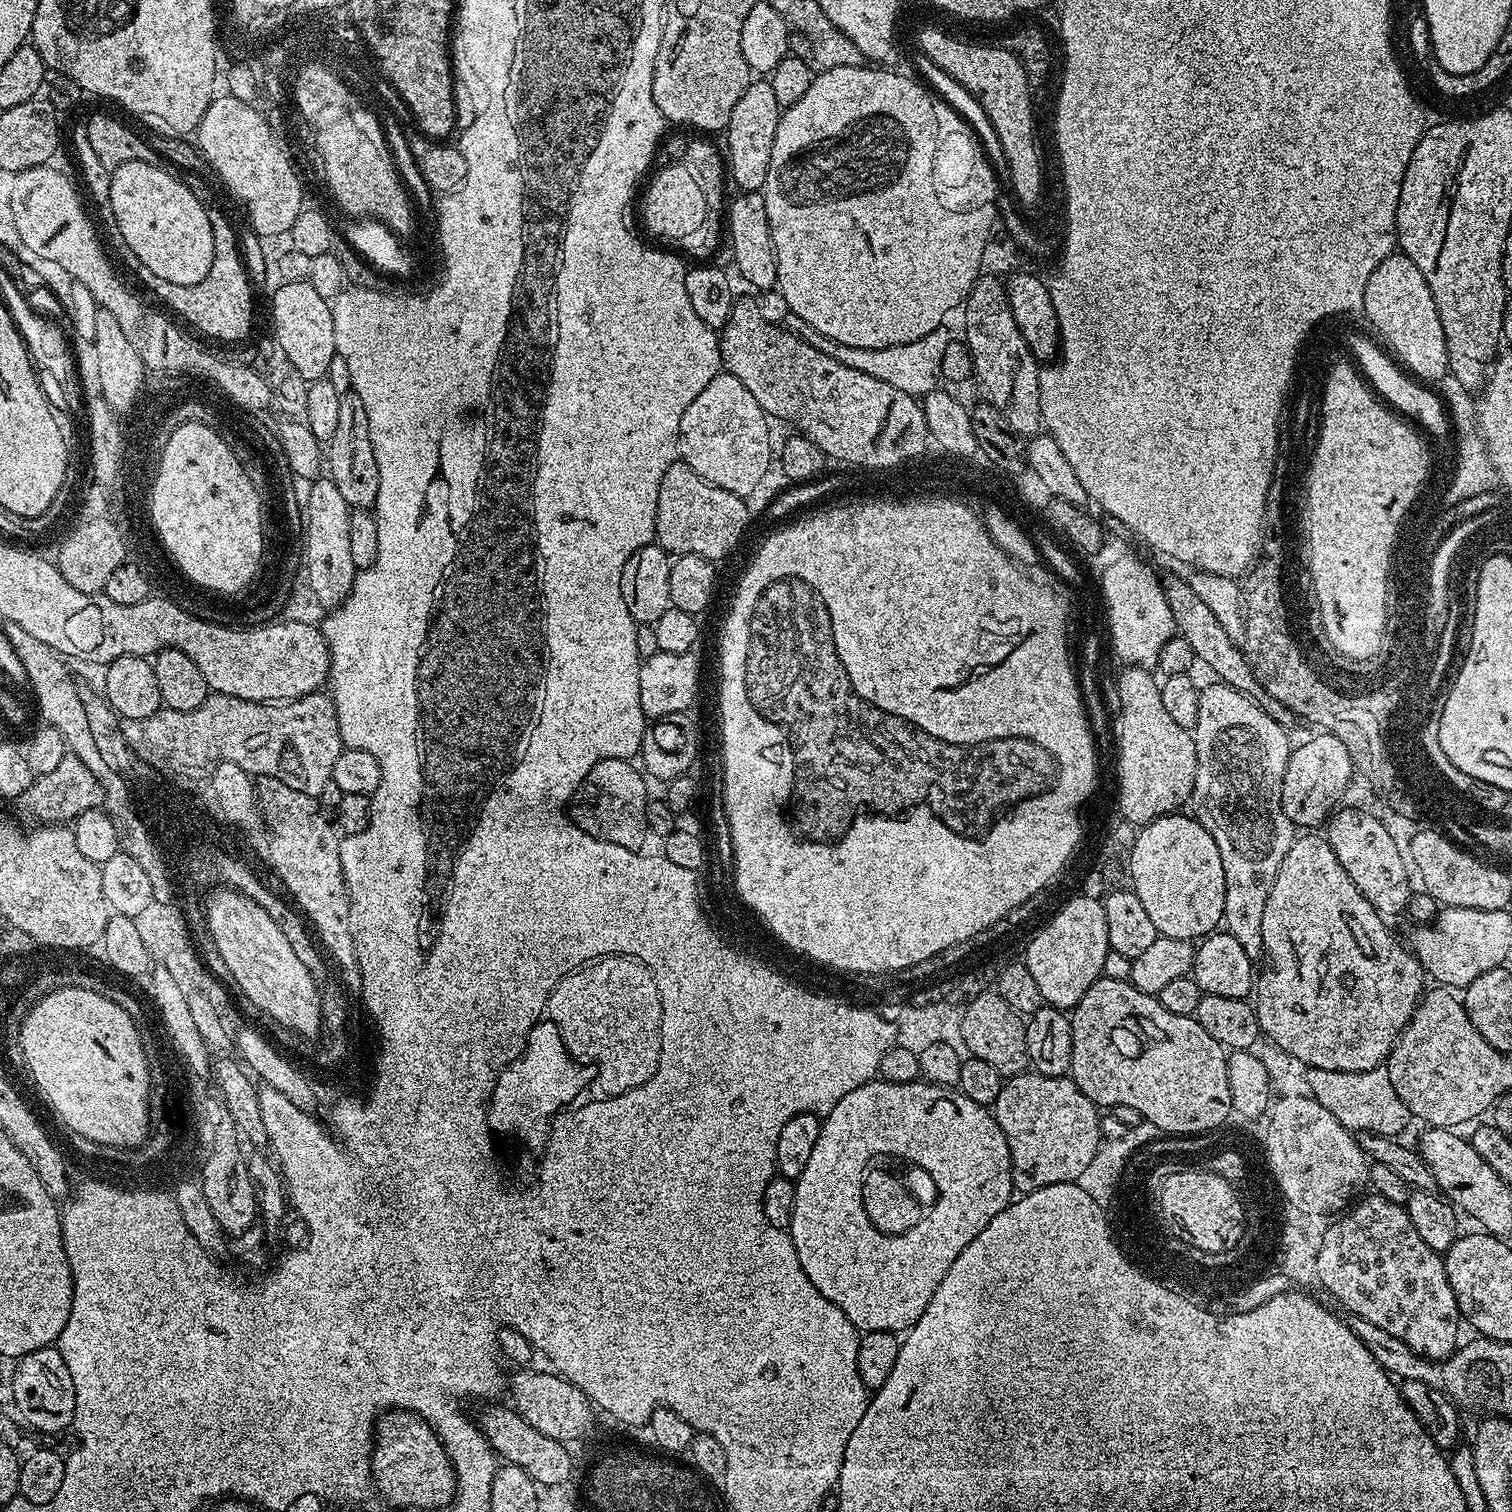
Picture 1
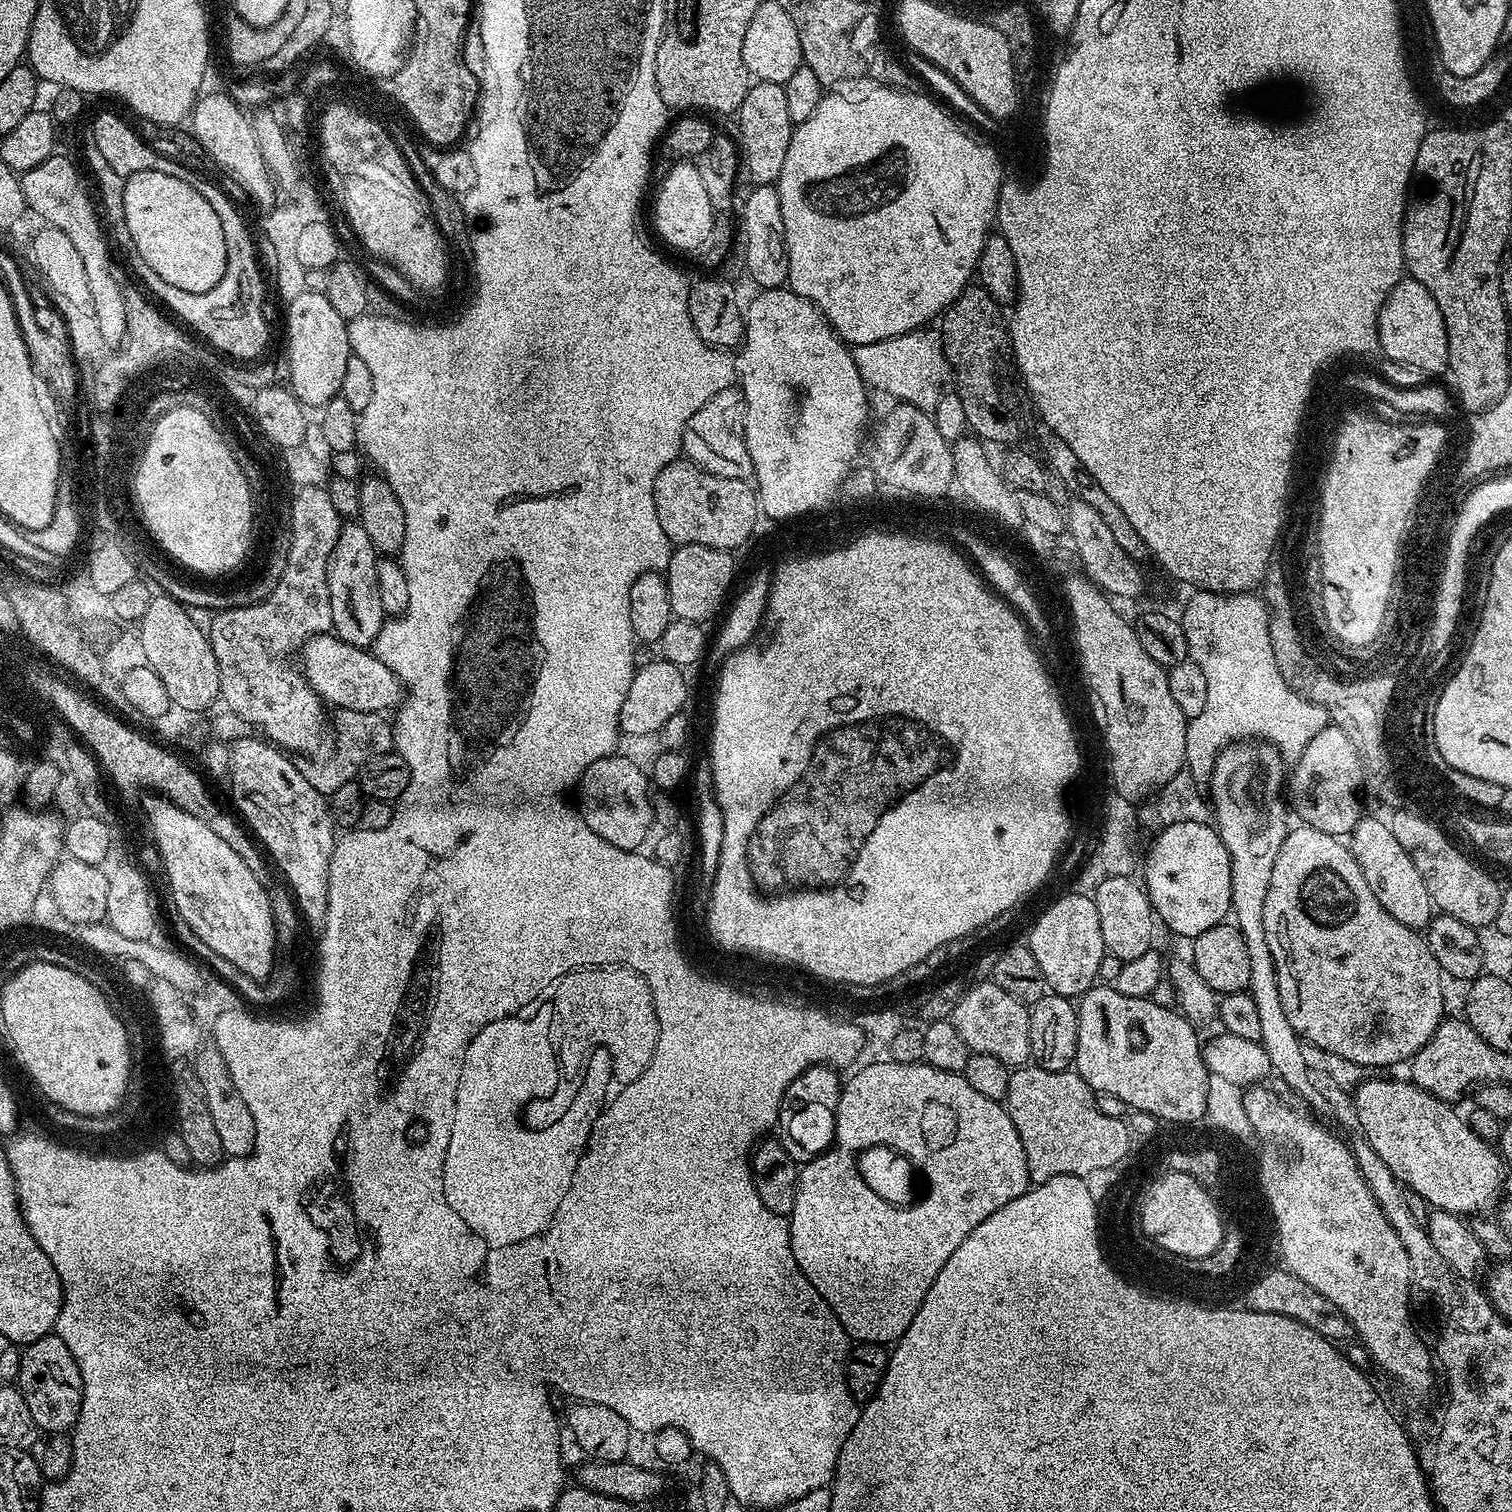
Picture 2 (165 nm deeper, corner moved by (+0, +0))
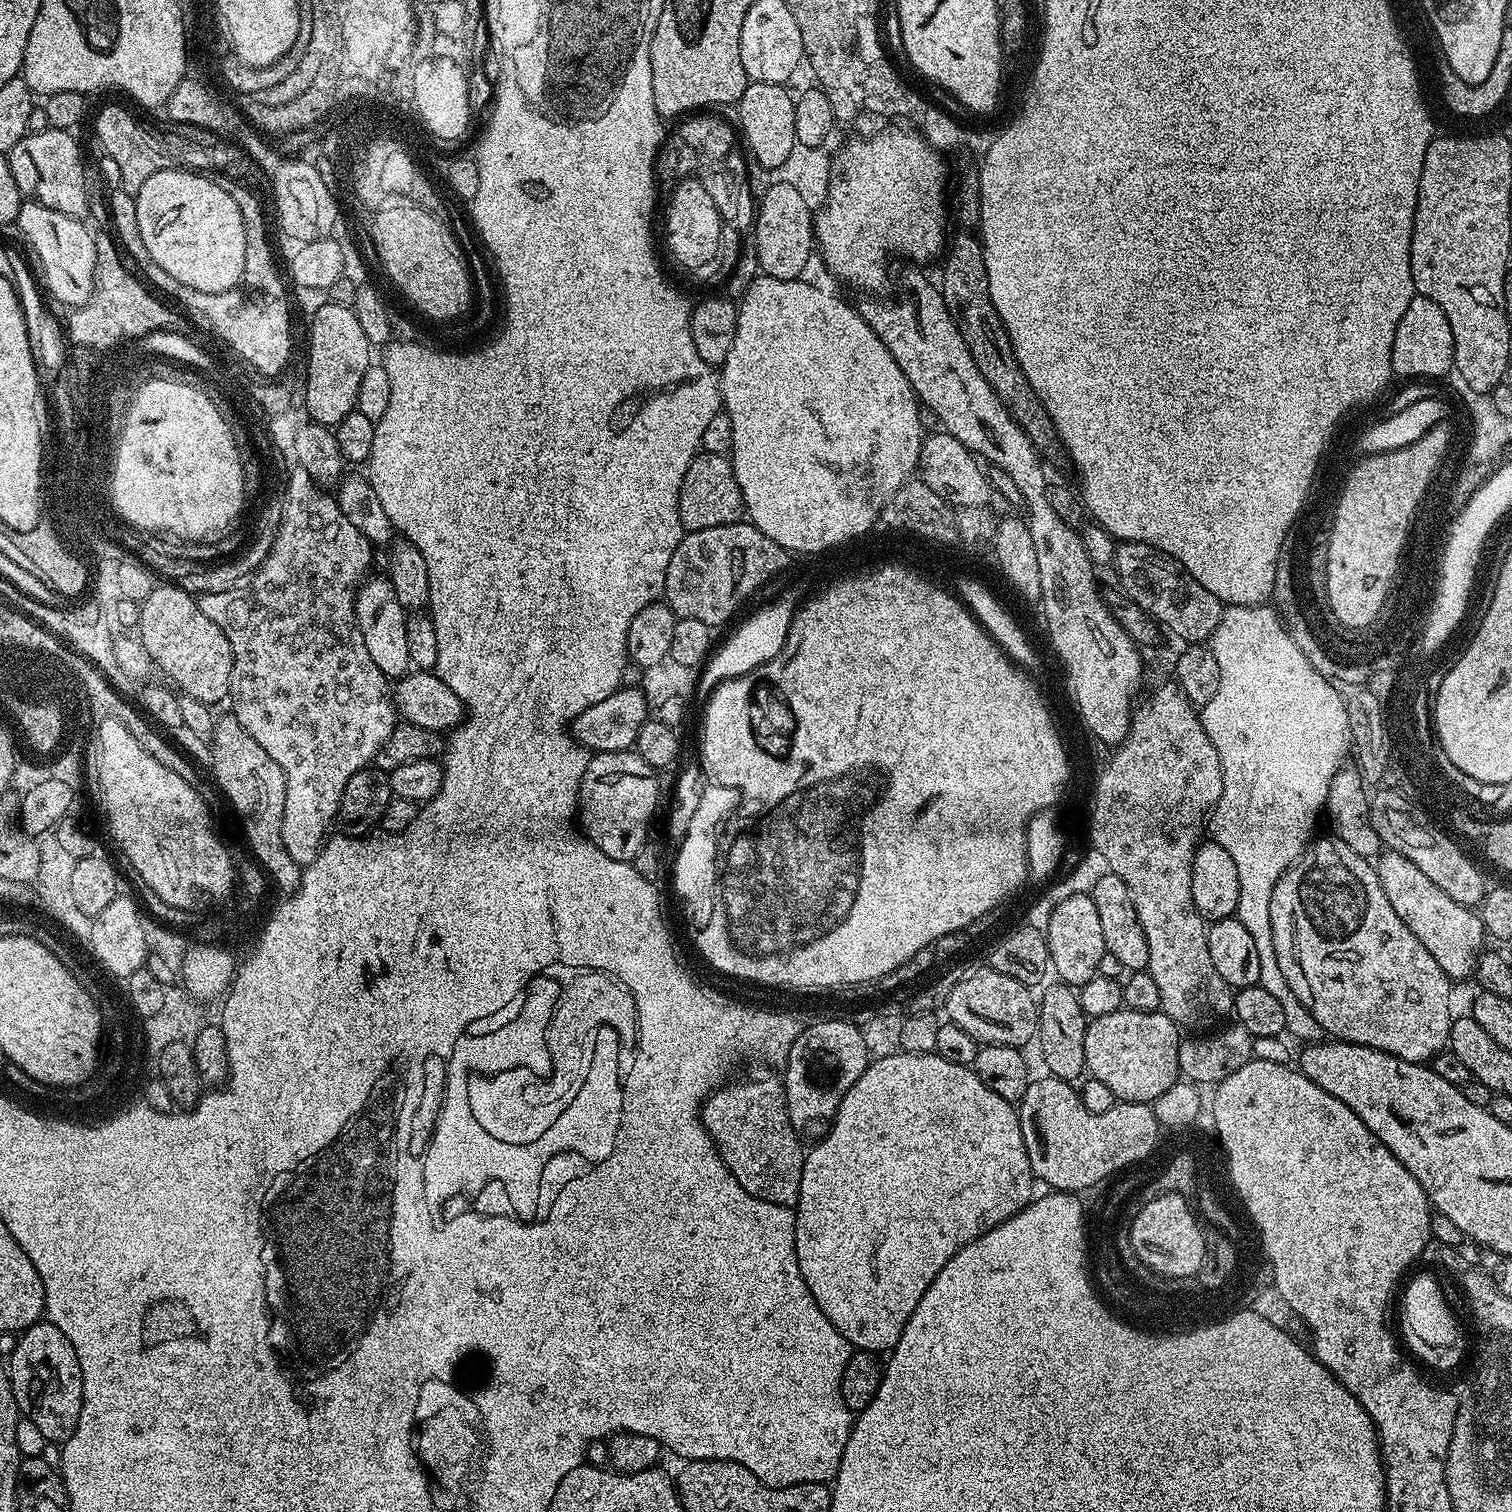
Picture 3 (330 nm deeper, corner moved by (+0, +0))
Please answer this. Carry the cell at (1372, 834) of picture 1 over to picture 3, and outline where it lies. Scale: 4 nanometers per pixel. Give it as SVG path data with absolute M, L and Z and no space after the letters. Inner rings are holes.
M1391 850L1381 851L1374 867L1386 898L1390 898L1390 906L1394 906L1394 914L1398 914L1402 922L1406 922L1410 934L1414 934L1414 938L1418 938L1418 942L1426 946L1426 951L1434 958L1434 962L1438 962L1438 966L1442 966L1449 980L1459 982L1467 976L1469 979L1475 973L1477 959L1485 947L1484 940L1486 941L1484 924L1479 915L1473 909L1454 902L1454 898L1449 898L1440 887L1434 886L1434 882L1430 882L1430 878L1426 878L1426 874L1422 874L1422 870L1418 870L1418 866L1414 866L1414 862L1410 862L1410 858L1402 854Z

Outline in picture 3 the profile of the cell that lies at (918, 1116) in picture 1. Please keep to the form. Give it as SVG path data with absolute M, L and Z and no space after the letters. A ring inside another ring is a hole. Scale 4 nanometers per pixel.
M913 1052L894 1053L890 1057L874 1062L846 1090L842 1102L827 1132L813 1148L807 1149L802 1166L802 1190L795 1206L796 1213L796 1257L802 1278L822 1314L841 1334L848 1339L853 1349L873 1354L887 1353L902 1338L902 1330L906 1322L910 1322L910 1314L914 1314L914 1306L922 1302L922 1294L930 1290L930 1282L938 1278L938 1270L962 1250L970 1242L974 1242L983 1232L994 1230L1002 1222L1006 1222L1014 1214L1018 1214L1027 1204L1032 1203L1034 1177L1030 1158L1026 1154L1026 1146L1020 1129L1020 1118L1013 1101L998 1098L990 1086L986 1086L972 1071L971 1067L963 1068L954 1062L946 1062L946 1058Z

